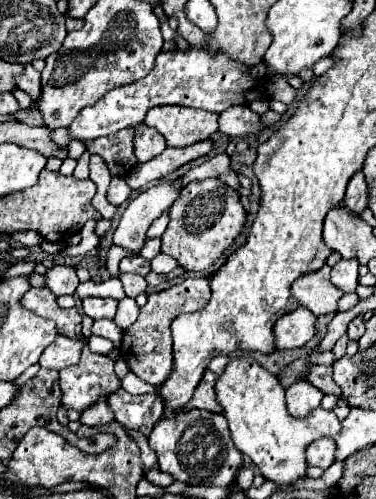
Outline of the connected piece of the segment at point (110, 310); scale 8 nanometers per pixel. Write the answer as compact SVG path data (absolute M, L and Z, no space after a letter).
M82 298L84 314L98 320L98 318L114 318L116 314L116 300L114 298Z

